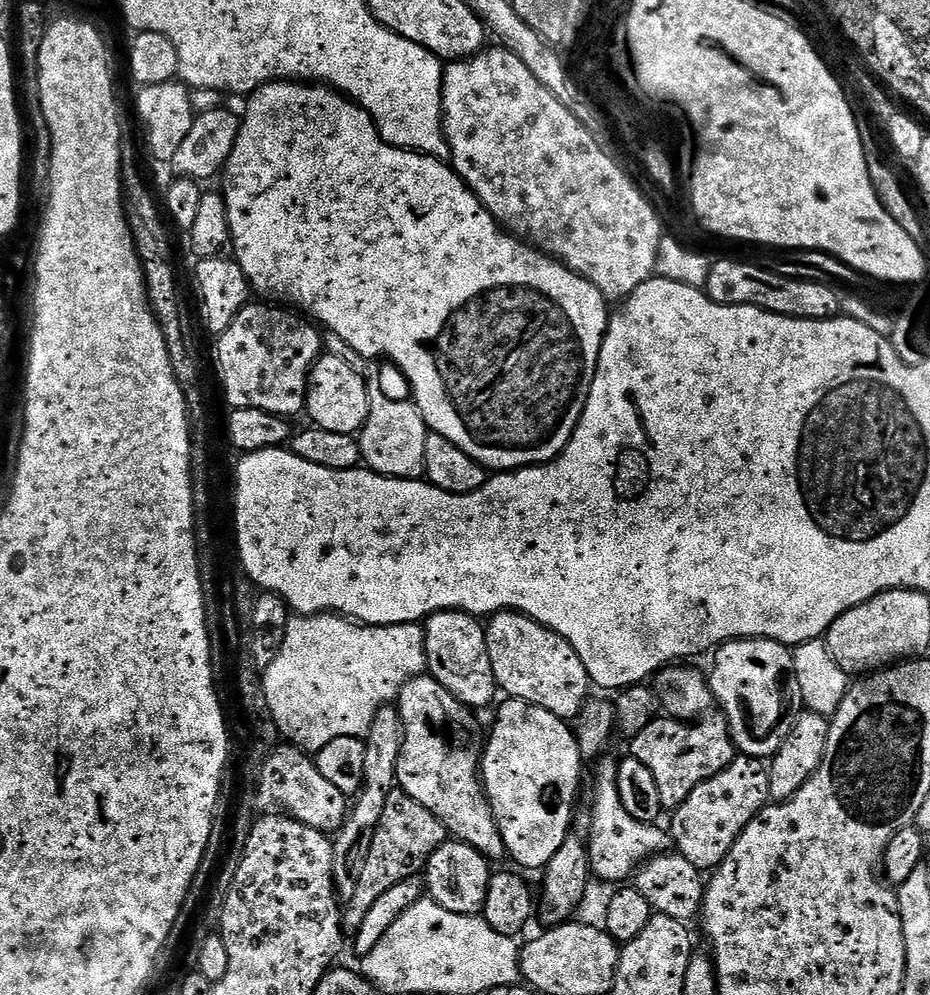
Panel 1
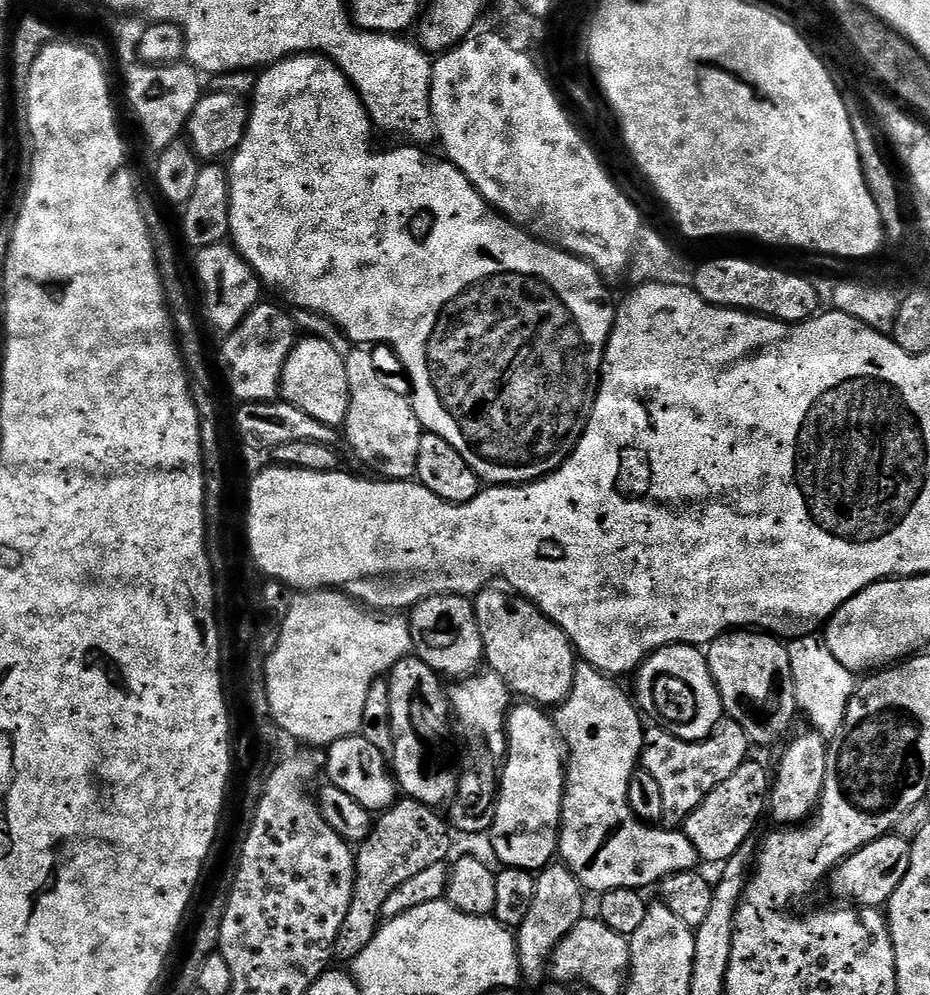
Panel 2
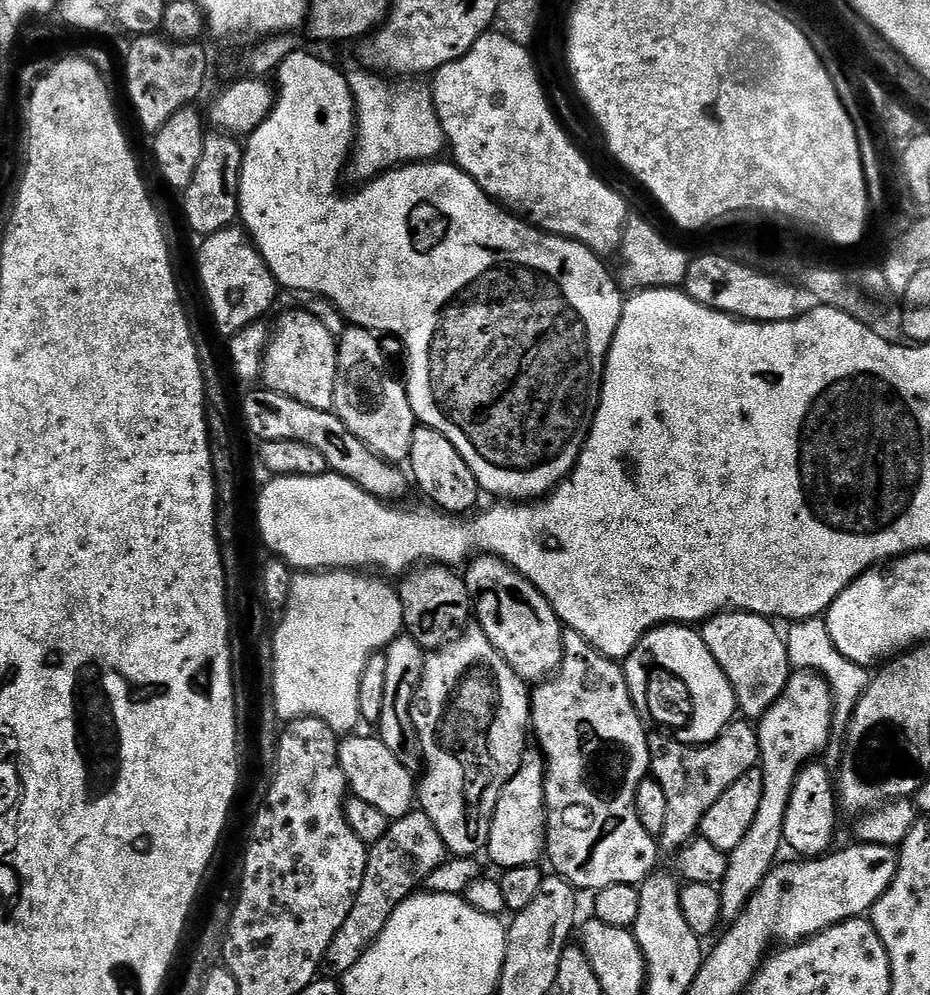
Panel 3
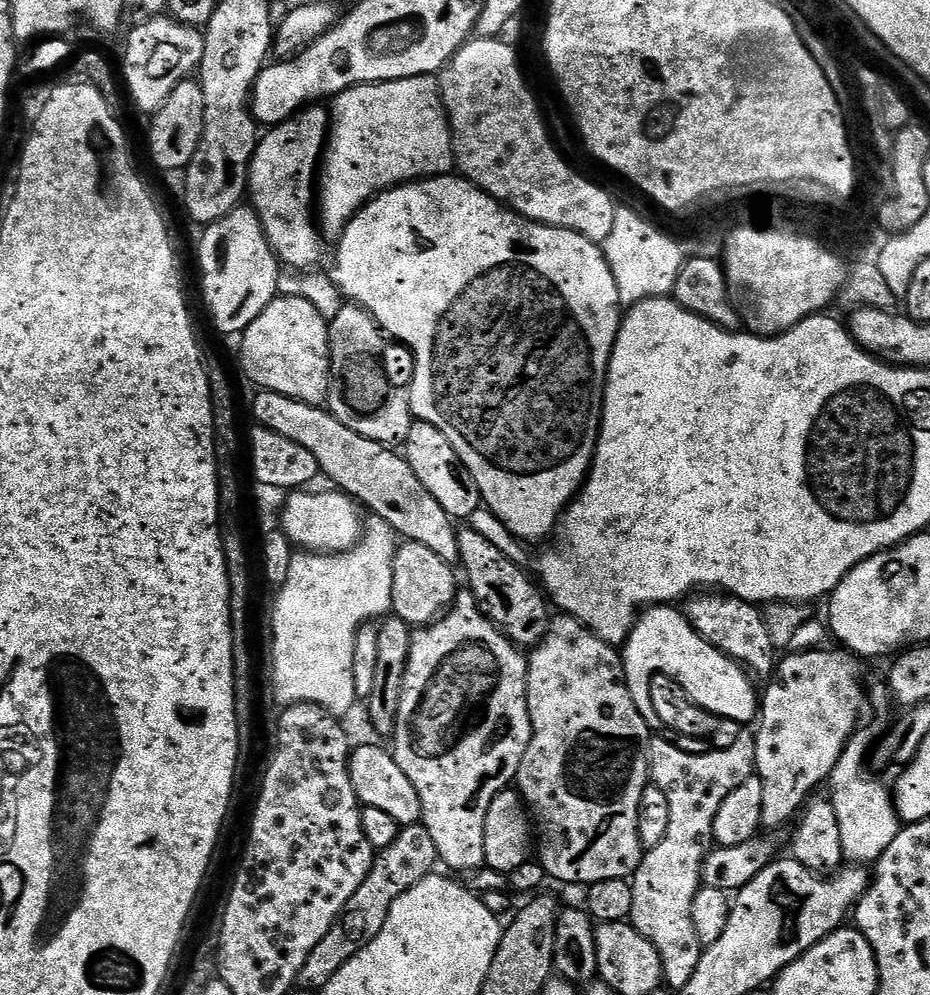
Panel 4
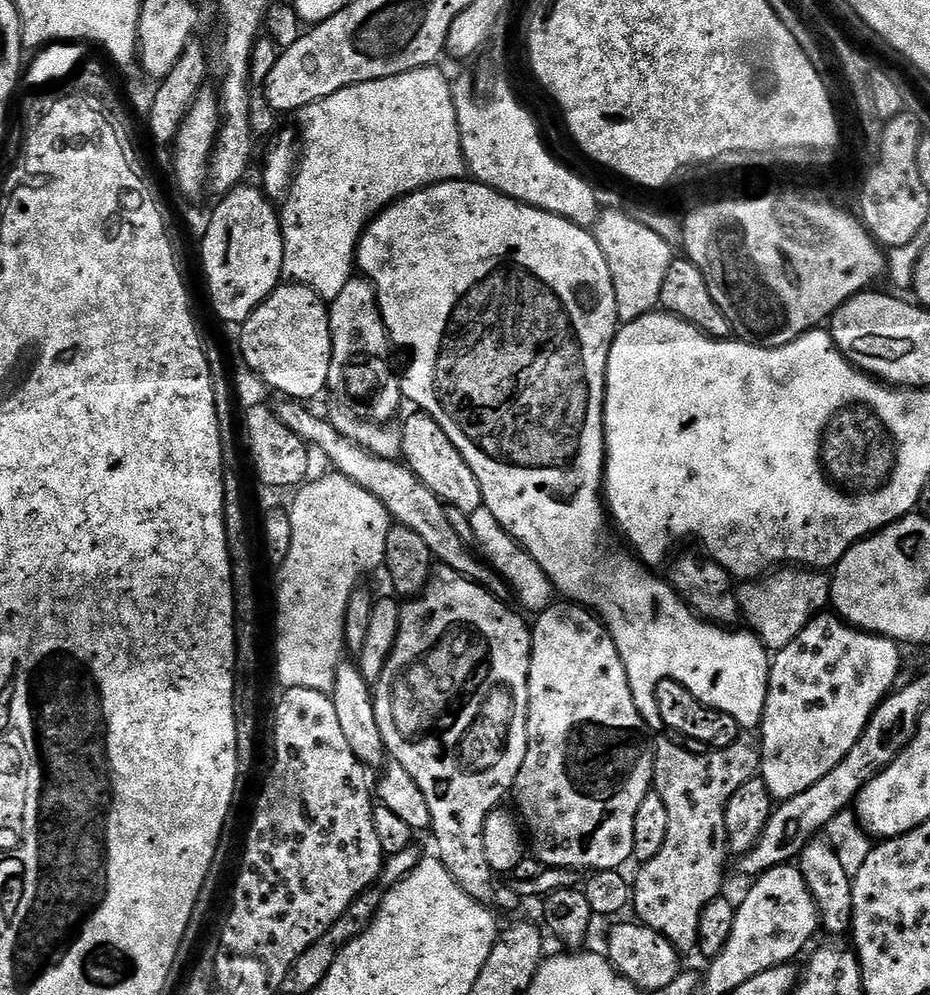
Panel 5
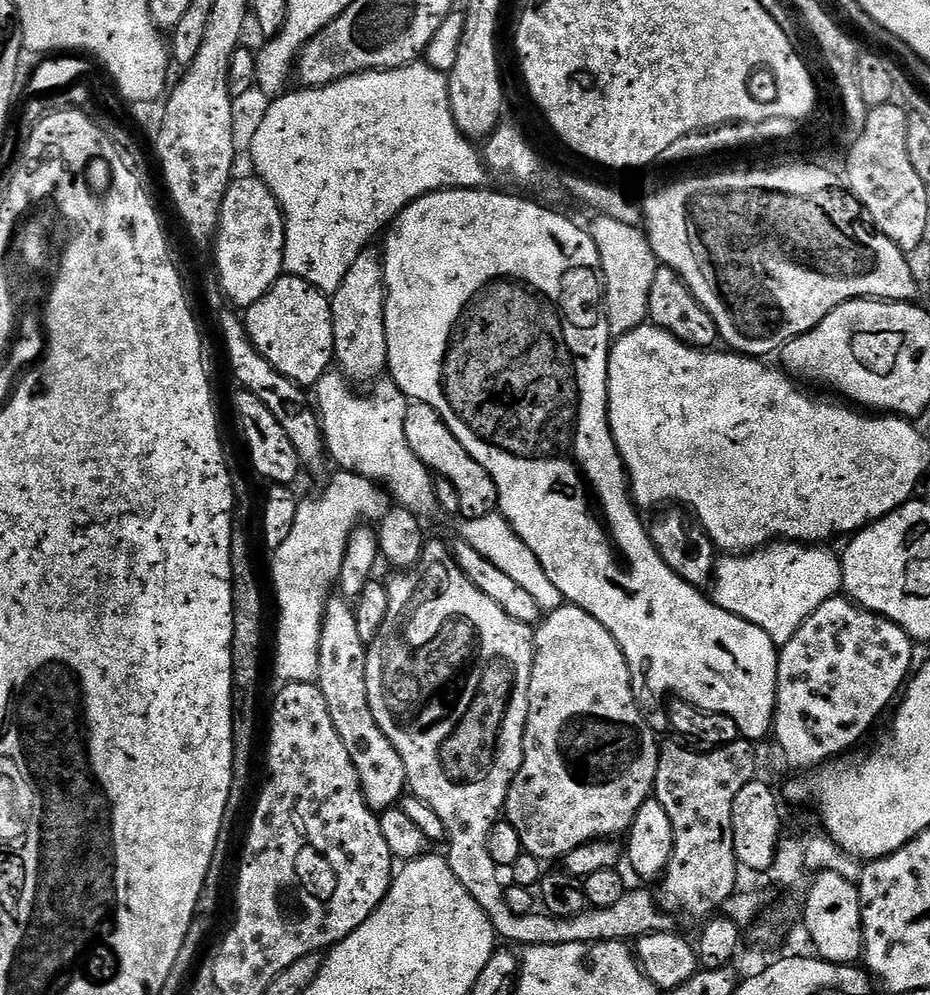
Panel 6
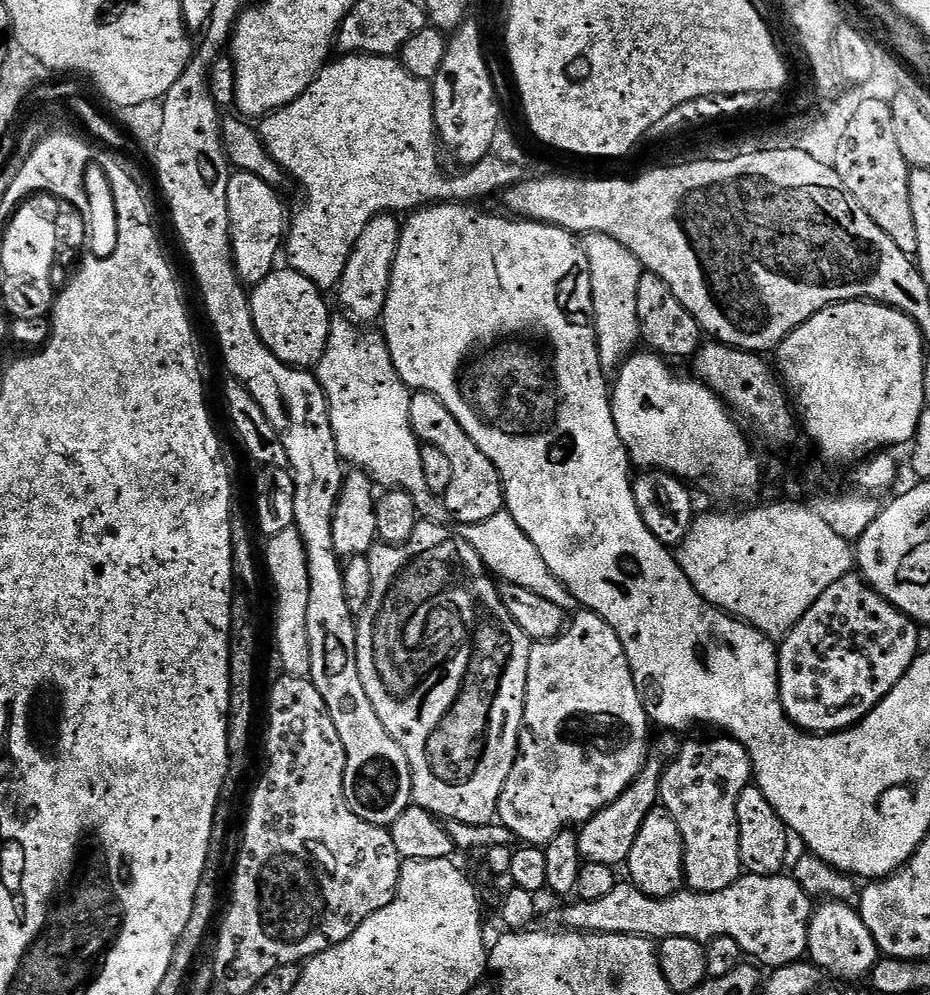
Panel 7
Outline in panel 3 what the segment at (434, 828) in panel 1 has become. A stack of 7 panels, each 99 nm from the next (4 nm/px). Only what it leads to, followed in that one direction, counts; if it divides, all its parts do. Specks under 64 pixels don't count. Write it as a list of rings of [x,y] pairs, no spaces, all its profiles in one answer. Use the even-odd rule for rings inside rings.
[[[413,810],[402,818],[389,823],[386,834],[377,844],[368,850],[366,874],[362,874],[362,886],[358,886],[358,894],[354,898],[354,906],[350,906],[350,914],[346,914],[346,922],[334,934],[330,946],[324,955],[322,972],[328,978],[342,978],[366,954],[366,950],[382,934],[386,922],[390,922],[390,914],[407,898],[413,895],[425,883],[428,875],[450,856],[442,842],[438,830],[425,812]]]

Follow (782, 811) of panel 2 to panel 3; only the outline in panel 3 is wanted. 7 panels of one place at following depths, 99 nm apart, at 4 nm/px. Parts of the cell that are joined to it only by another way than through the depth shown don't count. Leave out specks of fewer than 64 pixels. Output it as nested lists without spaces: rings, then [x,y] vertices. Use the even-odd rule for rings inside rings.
[[[809,762],[800,769],[790,790],[784,815],[784,844],[792,847],[800,858],[819,858],[833,847],[836,840],[838,797],[834,776],[822,762]]]

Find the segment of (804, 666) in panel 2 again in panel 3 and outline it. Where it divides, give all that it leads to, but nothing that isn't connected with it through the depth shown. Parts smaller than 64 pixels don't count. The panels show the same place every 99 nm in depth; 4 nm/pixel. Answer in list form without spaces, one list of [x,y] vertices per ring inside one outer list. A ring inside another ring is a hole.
[[[823,617],[795,621],[789,625],[789,628],[789,632],[786,632],[784,636],[789,665],[797,671],[819,673],[827,681],[832,691],[831,736],[822,753],[822,763],[827,766],[829,771],[834,772],[840,767],[841,756],[844,753],[845,734],[848,732],[850,718],[853,716],[853,711],[857,708],[862,694],[868,688],[870,674],[863,665],[850,662],[834,646],[833,639],[830,638],[827,621]]]

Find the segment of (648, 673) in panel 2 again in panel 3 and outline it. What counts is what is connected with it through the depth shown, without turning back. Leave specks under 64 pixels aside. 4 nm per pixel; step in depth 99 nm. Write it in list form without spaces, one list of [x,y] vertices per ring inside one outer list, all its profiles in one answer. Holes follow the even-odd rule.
[[[661,624],[659,628],[652,628],[638,642],[628,659],[623,661],[626,686],[642,718],[650,717],[647,706],[647,672],[653,665],[681,679],[692,699],[692,718],[684,728],[675,729],[675,739],[684,744],[708,744],[718,739],[724,733],[724,727],[737,719],[736,695],[730,686],[730,680],[726,678],[722,666],[714,662],[714,654],[710,654],[706,642],[695,627],[687,624]]]

